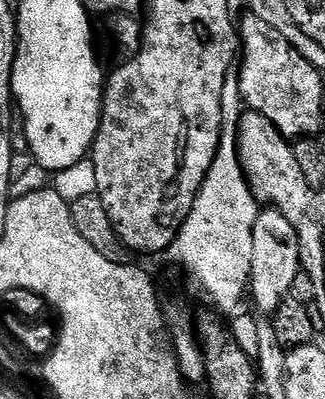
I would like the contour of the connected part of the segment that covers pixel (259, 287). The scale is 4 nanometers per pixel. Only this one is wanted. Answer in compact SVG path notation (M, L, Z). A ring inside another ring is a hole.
M274 207L260 208L255 226L253 227L253 267L251 268L251 283L249 286L250 300L255 300L255 305L260 309L260 314L273 315L281 303L292 296L295 280L301 272L301 262L299 260L299 236L297 231L293 231L293 223L281 215L281 211Z

